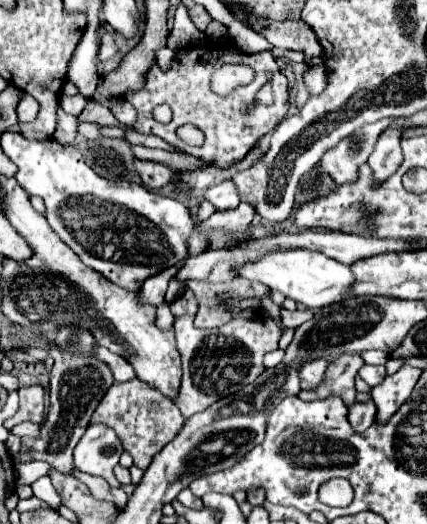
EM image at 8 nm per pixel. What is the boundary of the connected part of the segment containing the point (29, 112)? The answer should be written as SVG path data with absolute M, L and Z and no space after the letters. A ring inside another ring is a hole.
M23 92L21 98L19 98L19 104L17 104L17 116L19 116L19 122L31 122L31 120L35 120L37 112L39 112L37 100L35 100L33 96L29 96L27 92Z

